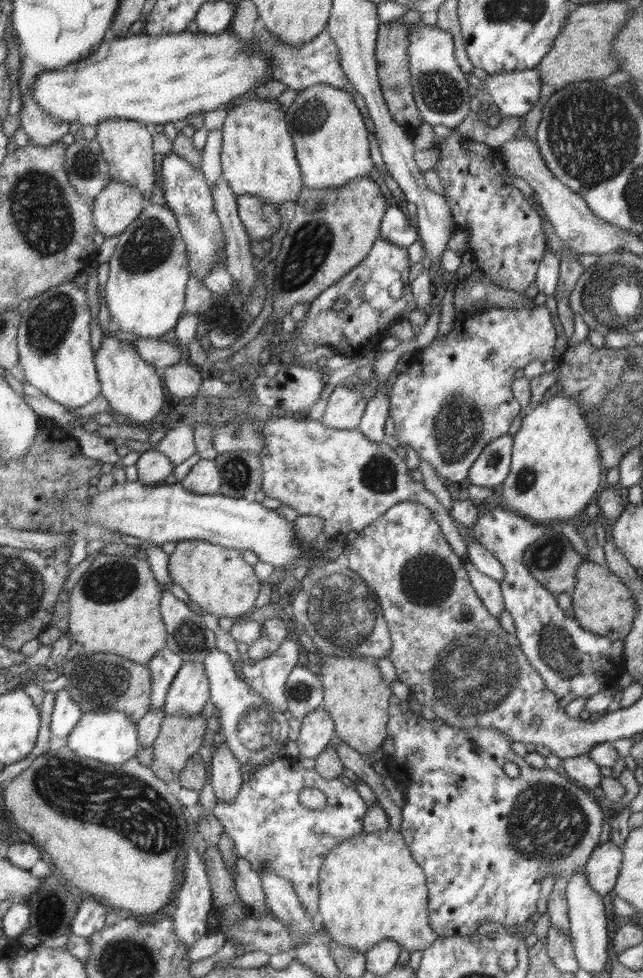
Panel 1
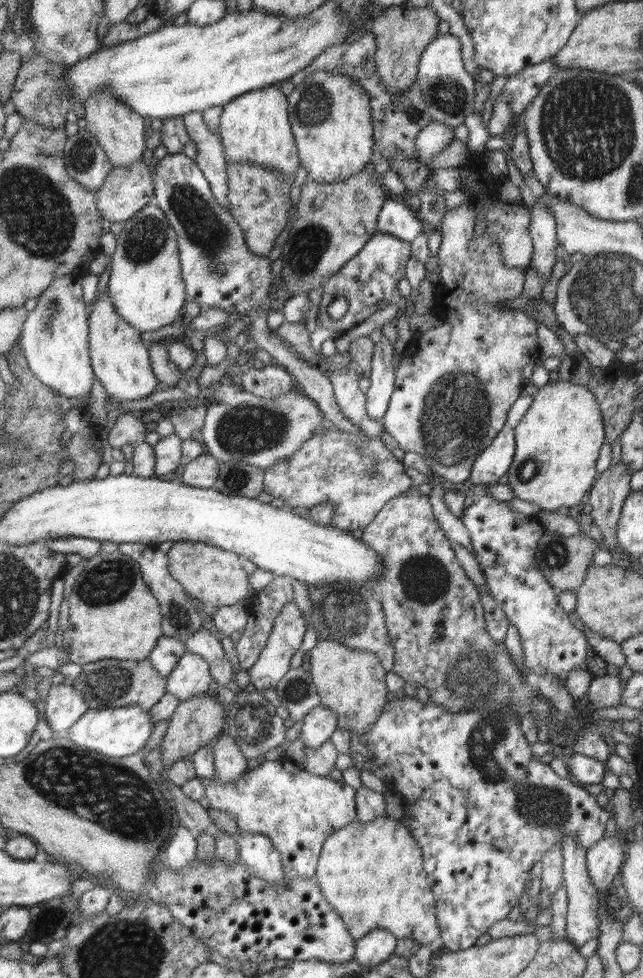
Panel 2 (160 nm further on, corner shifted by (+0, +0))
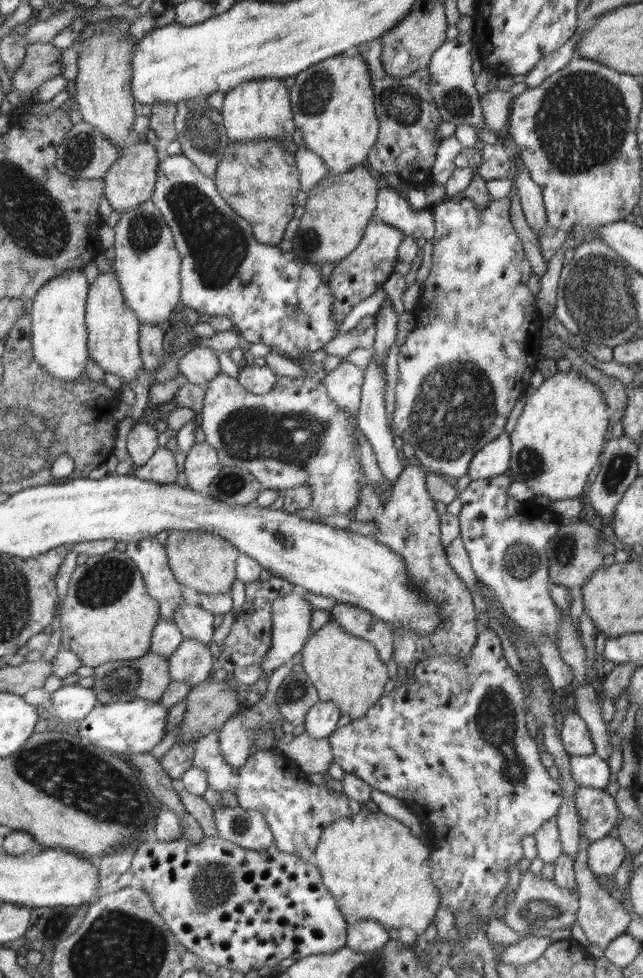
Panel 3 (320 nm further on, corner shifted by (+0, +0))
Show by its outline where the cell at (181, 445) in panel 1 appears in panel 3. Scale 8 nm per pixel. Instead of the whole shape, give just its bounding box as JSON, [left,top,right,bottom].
[133,447,176,484]

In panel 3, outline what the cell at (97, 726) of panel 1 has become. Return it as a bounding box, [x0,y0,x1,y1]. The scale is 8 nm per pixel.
[76,699,167,756]

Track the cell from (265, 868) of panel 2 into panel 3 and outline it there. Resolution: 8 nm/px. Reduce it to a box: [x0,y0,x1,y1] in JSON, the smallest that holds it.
[213,806,273,851]

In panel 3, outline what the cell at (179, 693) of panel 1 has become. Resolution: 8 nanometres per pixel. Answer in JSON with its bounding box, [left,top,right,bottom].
[167,638,213,688]

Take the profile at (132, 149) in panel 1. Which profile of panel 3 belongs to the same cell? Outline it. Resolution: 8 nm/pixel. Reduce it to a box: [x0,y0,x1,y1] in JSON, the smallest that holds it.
[74,19,137,150]

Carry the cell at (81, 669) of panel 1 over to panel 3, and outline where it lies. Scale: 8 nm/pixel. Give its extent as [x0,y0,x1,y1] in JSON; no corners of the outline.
[92,654,171,705]

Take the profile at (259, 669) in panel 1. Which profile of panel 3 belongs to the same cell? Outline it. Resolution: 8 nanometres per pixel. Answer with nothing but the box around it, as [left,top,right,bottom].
[262,590,313,675]

